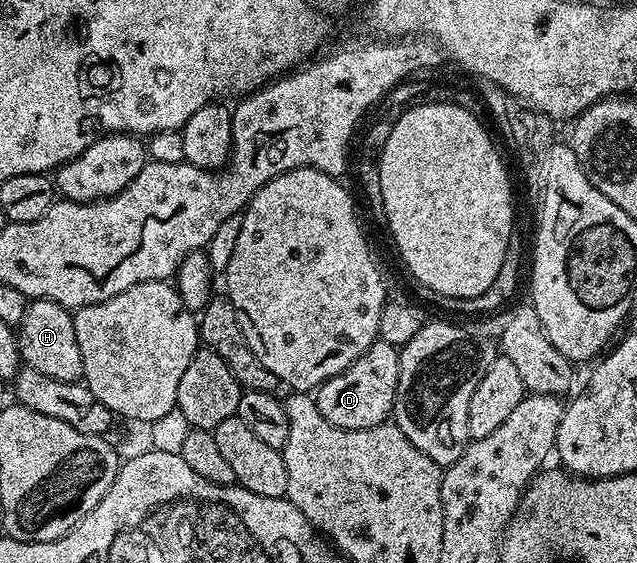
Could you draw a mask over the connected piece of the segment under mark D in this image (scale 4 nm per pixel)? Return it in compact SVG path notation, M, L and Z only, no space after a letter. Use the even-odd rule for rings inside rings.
M376 341L360 358L353 360L337 376L325 380L314 391L313 397L321 416L337 428L360 430L373 428L392 417L397 396L399 375L399 350L388 342Z

